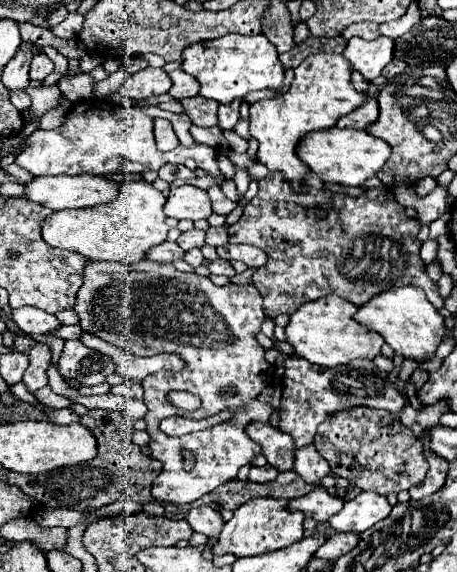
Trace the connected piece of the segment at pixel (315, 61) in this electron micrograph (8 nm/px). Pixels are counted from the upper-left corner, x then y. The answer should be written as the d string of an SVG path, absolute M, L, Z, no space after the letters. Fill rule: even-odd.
M310 55L296 67L296 77L286 93L250 105L250 135L260 145L258 161L266 165L270 173L282 173L284 179L294 185L294 191L302 191L306 187L306 175L312 173L296 153L298 143L304 139L304 135L318 129L336 127L340 117L364 105L364 101L370 97L366 91L354 89L354 85L350 83L350 69L352 67L344 55Z

